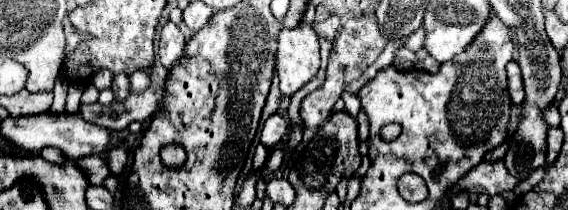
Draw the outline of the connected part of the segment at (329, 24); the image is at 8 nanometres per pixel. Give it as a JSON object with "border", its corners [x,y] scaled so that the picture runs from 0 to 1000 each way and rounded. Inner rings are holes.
{"border":[[[581,76],[581,86],[570,95],[570,105],[553,105],[553,114],[549,114],[549,143],[556,152],[556,171],[560,171],[560,181],[570,181],[570,190],[577,190],[577,200],[585,200],[585,210],[588,210],[588,190],[592,190],[595,133],[599,133],[595,76]]]}

